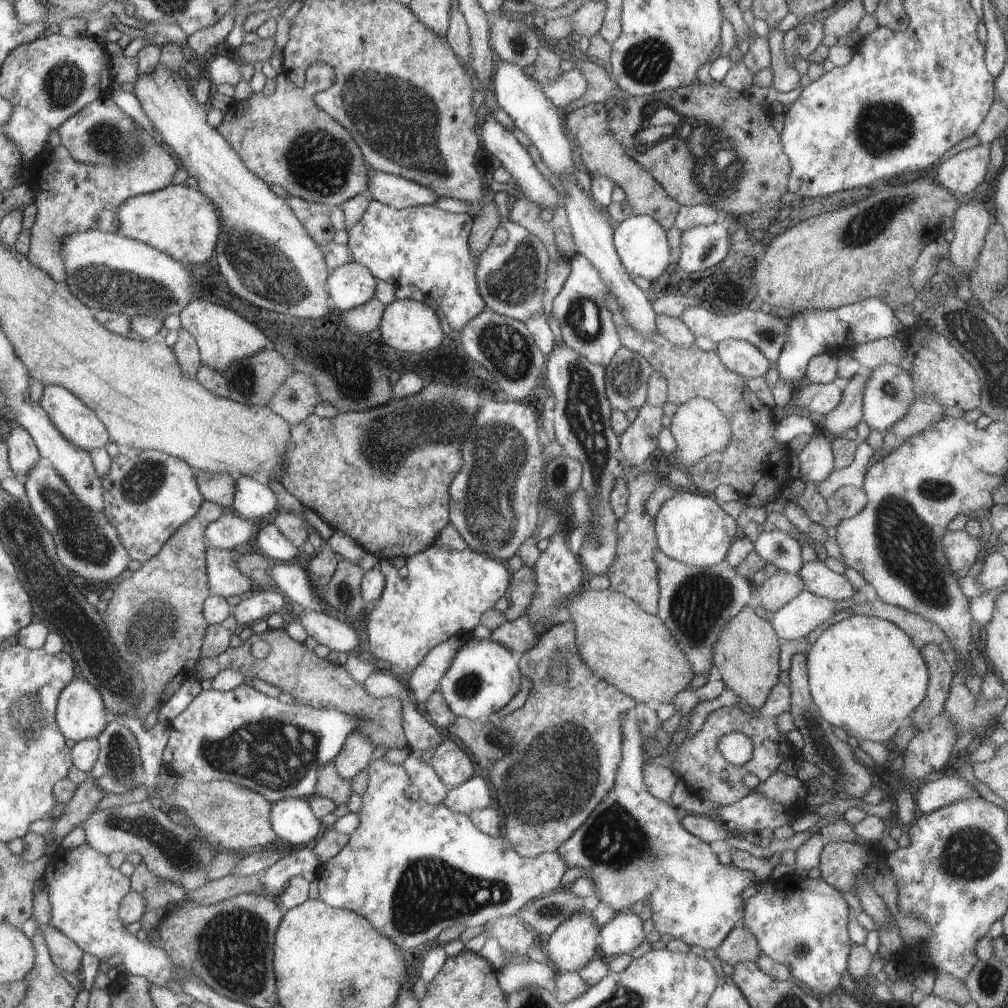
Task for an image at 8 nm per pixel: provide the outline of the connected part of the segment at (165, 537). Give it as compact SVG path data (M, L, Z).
M126 449L117 458L112 459L112 468L108 476L103 476L103 497L106 498L104 514L108 522L116 528L118 538L131 560L147 563L166 546L166 543L188 520L199 514L203 506L203 493L197 480L198 470L186 461L168 456L156 450Z

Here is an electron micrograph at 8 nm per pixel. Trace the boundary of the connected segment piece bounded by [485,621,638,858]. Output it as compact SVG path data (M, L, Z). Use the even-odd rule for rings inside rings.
M567 621L563 624L557 624L549 628L543 636L540 636L538 646L536 648L530 648L528 652L521 655L520 658L520 669L523 670L524 676L528 677L532 682L533 686L530 691L530 696L526 700L526 704L518 710L514 710L512 714L495 714L489 717L489 721L496 726L504 730L504 734L508 738L512 738L514 746L508 754L504 754L502 758L494 760L494 762L486 763L487 767L486 774L489 774L490 782L496 789L496 796L498 799L498 809L503 815L503 823L507 829L507 839L511 841L514 848L519 852L522 857L536 858L543 855L546 852L556 852L558 848L572 834L584 824L591 816L591 813L596 809L596 806L602 802L602 800L608 795L608 792L614 787L617 769L623 758L622 751L622 732L620 732L620 712L631 713L632 709L637 706L638 702L634 701L631 697L617 690L612 684L608 684L604 680L598 678L582 660L580 654L578 654L578 648L576 648L576 636L574 636L574 624ZM554 664L562 664L564 670L566 670L566 680L564 682L554 682Z

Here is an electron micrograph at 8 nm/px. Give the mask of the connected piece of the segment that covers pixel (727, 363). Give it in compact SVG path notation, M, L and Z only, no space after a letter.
M729 339L716 346L716 353L724 367L747 380L763 377L770 369L770 362L763 353L742 340Z

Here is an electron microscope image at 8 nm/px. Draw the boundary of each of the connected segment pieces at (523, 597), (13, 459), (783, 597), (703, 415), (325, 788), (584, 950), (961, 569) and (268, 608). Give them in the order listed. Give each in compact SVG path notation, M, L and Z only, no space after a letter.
M524 565L518 572L511 574L512 592L508 592L508 608L503 612L506 621L517 620L527 613L531 598L535 592L536 572L534 568Z
M15 425L5 444L10 468L14 474L18 474L18 476L32 474L32 470L38 466L41 457L30 434L22 426Z
M777 570L758 589L762 599L761 609L773 613L805 591L802 578L798 574L789 574L782 570Z
M697 397L678 406L678 411L672 416L672 425L669 428L676 442L676 454L679 467L688 473L698 460L708 454L723 452L732 440L732 429L728 418L710 400Z
M333 761L321 769L315 794L332 800L338 807L341 804L348 804L352 793L351 782L340 776Z
M578 912L544 939L544 953L557 973L580 972L586 964L600 956L601 928L596 923L590 912Z
M965 530L947 531L942 538L942 549L952 574L958 579L968 575L974 563L981 554L982 538L970 536Z
M257 590L246 600L242 600L236 607L232 608L234 616L239 618L244 627L267 619L270 614L278 613L288 600L284 598L279 590Z

